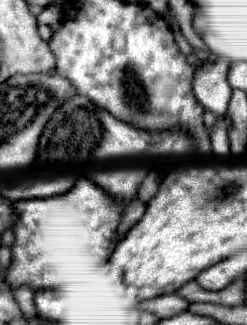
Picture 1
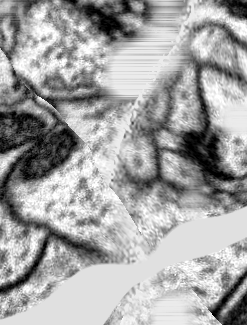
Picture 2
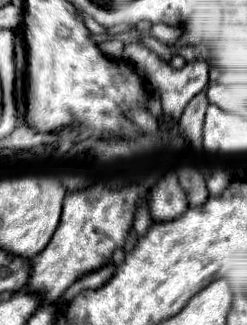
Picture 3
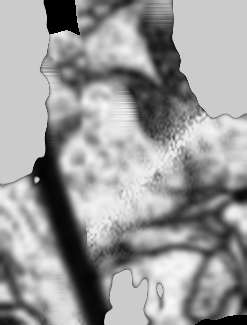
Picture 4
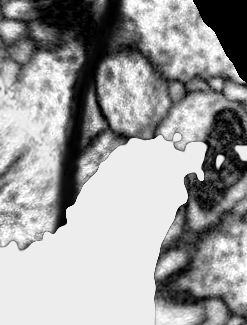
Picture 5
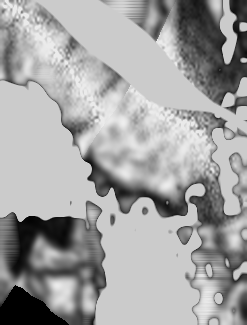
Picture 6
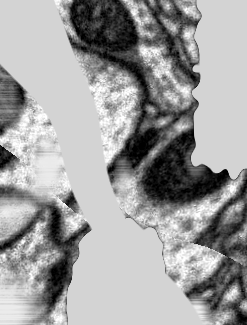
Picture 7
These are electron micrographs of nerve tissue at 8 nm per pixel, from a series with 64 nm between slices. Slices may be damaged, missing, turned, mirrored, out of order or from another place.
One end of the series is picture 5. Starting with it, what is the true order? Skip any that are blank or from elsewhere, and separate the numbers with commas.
5, 3, 4, 2, 1, 6, 7

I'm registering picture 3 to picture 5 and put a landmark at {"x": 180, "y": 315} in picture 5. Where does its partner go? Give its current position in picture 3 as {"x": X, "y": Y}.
{"x": 139, "y": 55}

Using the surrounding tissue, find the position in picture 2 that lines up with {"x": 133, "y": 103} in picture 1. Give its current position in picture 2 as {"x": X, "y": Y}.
{"x": 80, "y": 86}

